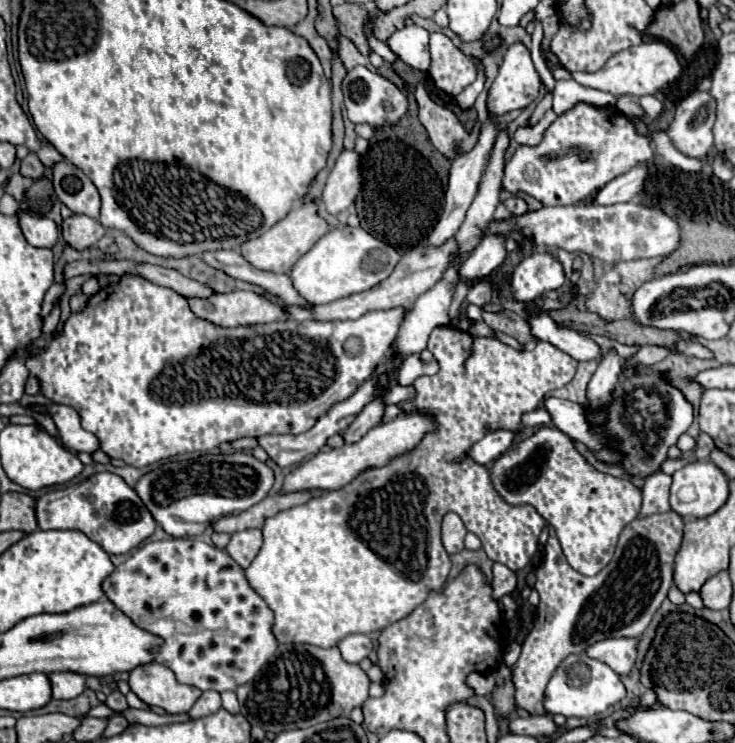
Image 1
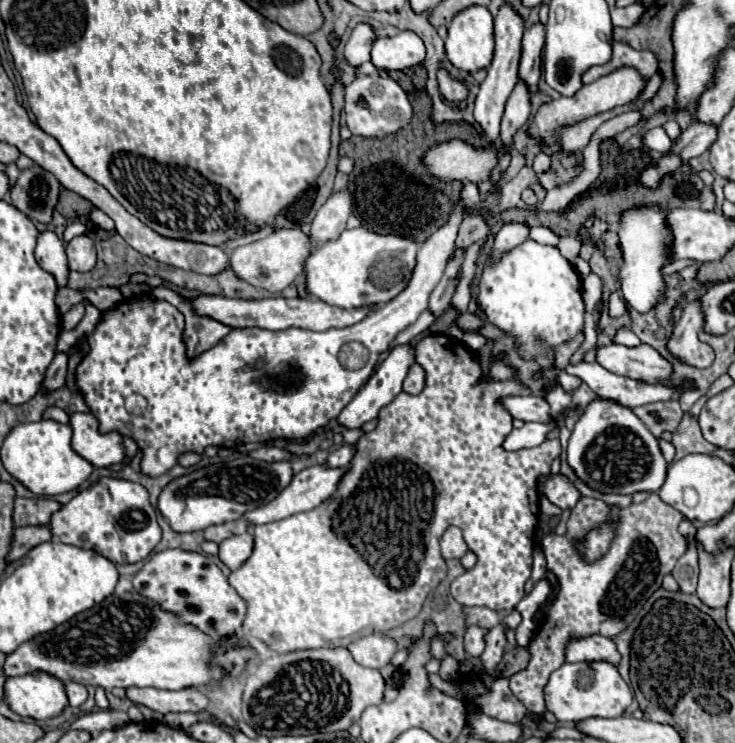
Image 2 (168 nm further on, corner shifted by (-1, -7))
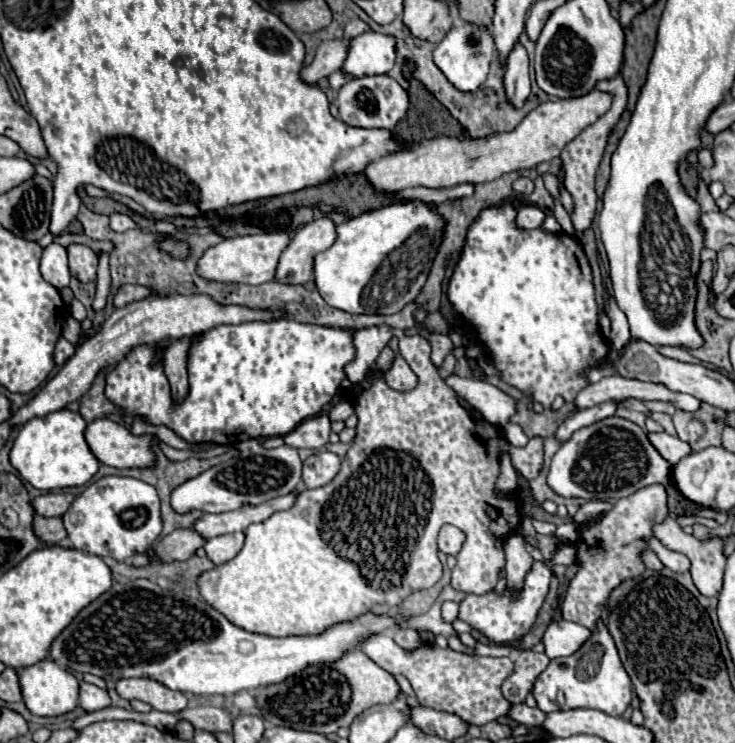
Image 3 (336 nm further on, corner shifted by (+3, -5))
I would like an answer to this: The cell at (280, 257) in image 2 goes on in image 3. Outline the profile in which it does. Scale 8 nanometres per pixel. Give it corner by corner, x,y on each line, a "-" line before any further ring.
260,232
254,235
226,238
216,246
208,248
196,262
196,272
204,280
224,282
224,284
264,284
274,280
276,264
284,248
290,244
290,236
286,232

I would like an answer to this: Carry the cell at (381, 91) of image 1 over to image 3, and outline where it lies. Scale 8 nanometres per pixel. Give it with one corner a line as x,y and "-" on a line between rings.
390,76
352,78
338,90
340,120
358,128
388,128
392,130
408,110
408,92

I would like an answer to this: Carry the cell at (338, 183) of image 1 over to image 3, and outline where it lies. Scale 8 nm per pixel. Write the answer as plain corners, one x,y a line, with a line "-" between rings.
328,216
302,226
278,260
276,282
306,284
308,280
312,280
314,256
322,250
328,250
334,244
334,240
336,224

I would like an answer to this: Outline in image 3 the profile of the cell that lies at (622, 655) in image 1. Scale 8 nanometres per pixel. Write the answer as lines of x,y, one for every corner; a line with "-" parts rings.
554,620
548,630
544,632
544,652
548,658
558,658
558,656
570,656
574,654
584,640
590,636
590,630
568,620

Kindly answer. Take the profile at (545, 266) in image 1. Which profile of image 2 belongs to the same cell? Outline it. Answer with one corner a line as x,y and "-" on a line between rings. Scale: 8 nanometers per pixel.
534,240
522,242
498,264
486,262
478,284
478,302
488,320
518,342
526,360
552,354
554,346
584,328
580,276
556,246
544,246

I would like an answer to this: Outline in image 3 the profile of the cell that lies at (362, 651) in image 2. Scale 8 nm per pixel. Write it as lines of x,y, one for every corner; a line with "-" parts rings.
374,634
360,648
390,674
406,676
422,706
456,714
470,726
484,726
508,714
512,706
500,690
502,682
514,672
514,662
510,658
468,656
436,644
422,644
414,650
404,650
390,634

